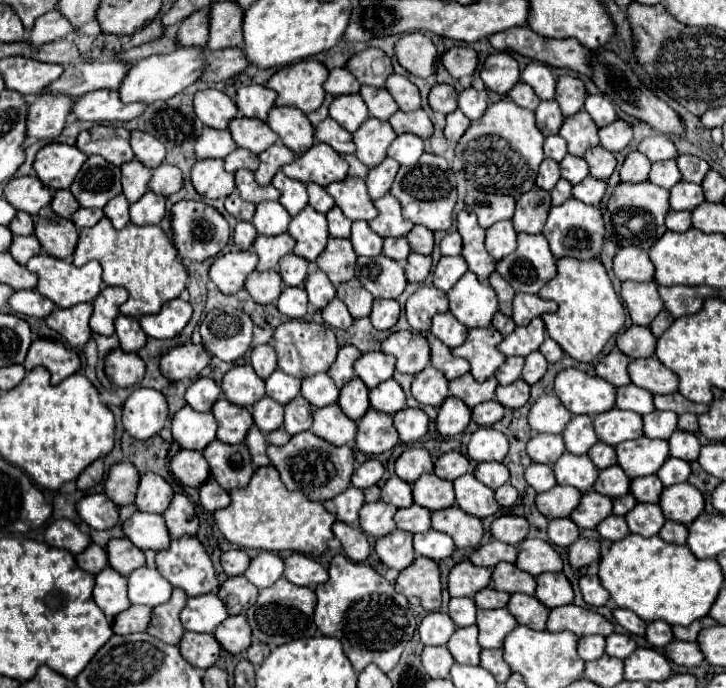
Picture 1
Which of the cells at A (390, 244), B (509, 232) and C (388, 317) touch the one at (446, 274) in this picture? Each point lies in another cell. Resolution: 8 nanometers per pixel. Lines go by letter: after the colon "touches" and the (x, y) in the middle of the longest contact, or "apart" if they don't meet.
A: apart
B: apart
C: apart

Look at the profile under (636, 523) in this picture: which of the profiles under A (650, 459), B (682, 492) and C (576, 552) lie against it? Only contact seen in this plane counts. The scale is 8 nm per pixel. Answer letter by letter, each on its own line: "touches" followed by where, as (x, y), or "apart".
A: apart
B: touches (662, 512)
C: apart

